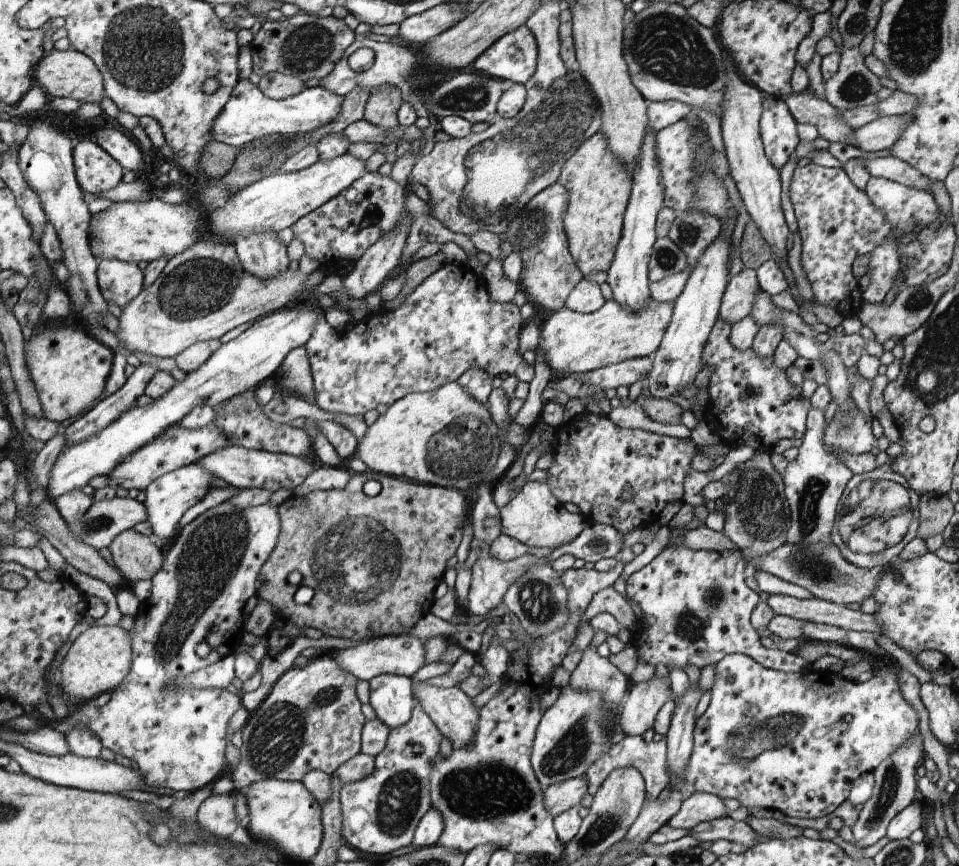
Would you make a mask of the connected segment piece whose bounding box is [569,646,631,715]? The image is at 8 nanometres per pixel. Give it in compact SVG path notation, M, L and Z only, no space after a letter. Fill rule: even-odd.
M588 646L583 652L582 660L572 672L569 686L576 691L605 694L607 708L616 715L617 706L620 707L630 689L630 678L620 672L609 658L599 656L596 648Z

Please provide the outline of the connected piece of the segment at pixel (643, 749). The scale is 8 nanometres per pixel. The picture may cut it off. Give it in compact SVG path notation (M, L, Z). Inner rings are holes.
M622 735L617 742L611 746L607 754L604 754L585 774L588 777L588 793L595 796L603 786L603 783L615 769L638 770L645 783L646 800L656 801L660 793L667 788L670 782L670 766L667 762L667 743L665 736L660 742L645 742L641 735Z

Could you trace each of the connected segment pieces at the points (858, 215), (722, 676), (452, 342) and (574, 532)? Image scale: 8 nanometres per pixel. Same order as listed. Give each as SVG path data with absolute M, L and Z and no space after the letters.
M811 160L800 162L792 174L788 194L802 237L801 263L814 290L815 305L822 308L832 307L839 314L842 310L852 312L852 308L846 308L846 300L852 296L852 292L856 292L856 288L859 288L852 271L854 261L859 255L871 254L886 241L891 234L889 223L884 219L882 212L872 205L865 192L854 186L841 167L825 168Z
M741 653L725 657L723 661L716 664L714 686L710 688L710 694L712 695L710 696L710 705L696 722L694 749L691 753L691 759L687 763L688 768L684 770L681 777L682 784L678 784L677 781L670 788L680 794L680 800L688 799L693 793L700 792L711 793L724 798L734 798L740 802L741 806L746 807L751 815L781 811L790 817L804 819L817 819L828 816L849 798L851 785L856 779L862 774L874 772L888 756L891 756L899 747L912 739L919 728L919 717L916 710L908 704L900 691L898 672L888 668L888 666L880 666L880 668L874 668L872 673L874 675L872 680L860 684L855 680L847 680L842 675L835 674L830 670L816 672L809 669L799 674L784 673L783 671L774 671L773 669L762 667L754 659Z
M445 264L434 272L431 276L428 276L416 289L404 300L404 304L398 308L394 313L380 313L373 315L363 322L359 322L356 319L352 320L349 326L343 332L333 329L324 316L319 318L318 324L314 333L312 334L311 341L306 344L307 354L310 356L311 374L313 376L313 382L315 384L315 404L330 415L364 415L369 410L377 410L380 415L384 414L386 409L391 409L397 401L400 401L403 397L407 397L411 393L430 393L434 390L440 389L450 382L455 382L468 370L481 369L492 377L498 377L504 372L508 372L509 375L514 375L518 364L522 362L522 356L518 351L518 322L520 322L520 328L522 328L522 320L518 316L518 308L513 302L510 303L492 303L492 300L488 298L488 292L484 288L484 284L474 276L472 270L464 270L460 268L458 264Z
M526 482L515 498L500 509L500 517L501 532L528 547L555 548L571 543L588 524L581 514L568 512L547 484L540 482Z

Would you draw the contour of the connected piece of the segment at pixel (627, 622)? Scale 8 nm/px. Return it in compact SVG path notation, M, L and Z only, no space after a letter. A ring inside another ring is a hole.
M612 585L601 589L592 598L591 606L588 606L584 612L581 623L584 620L589 620L590 622L594 616L601 612L608 612L618 621L620 626L628 630L638 622L634 610L632 610L632 604L622 594L619 594Z

